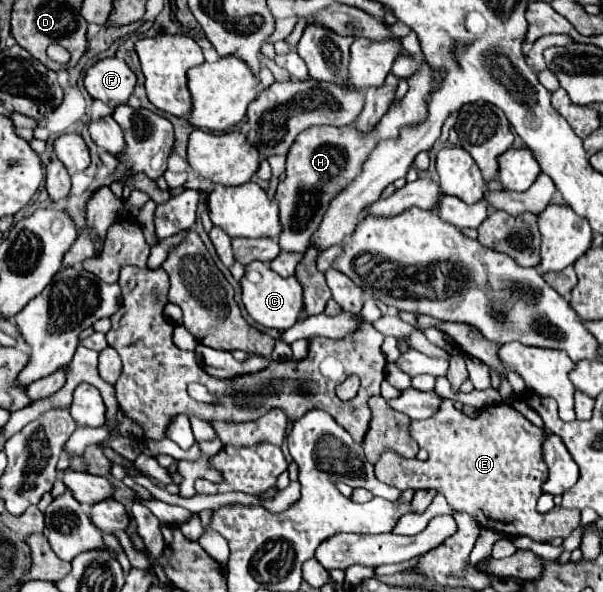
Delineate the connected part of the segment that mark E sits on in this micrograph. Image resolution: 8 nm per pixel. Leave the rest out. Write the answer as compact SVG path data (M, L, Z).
M442 399L438 411L424 421L410 423L412 439L428 451L428 459L406 459L392 449L386 449L380 459L376 461L376 477L392 487L398 489L436 489L440 495L446 497L448 505L454 511L464 511L472 515L476 521L486 523L480 527L496 529L508 537L526 535L532 541L548 543L554 537L570 537L580 525L580 511L554 507L548 513L536 511L536 499L542 495L542 485L548 479L548 467L542 459L542 439L544 431L530 423L520 411L516 411L508 403L484 407L478 417L468 417L462 409L454 407L452 399Z

